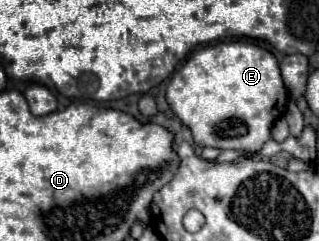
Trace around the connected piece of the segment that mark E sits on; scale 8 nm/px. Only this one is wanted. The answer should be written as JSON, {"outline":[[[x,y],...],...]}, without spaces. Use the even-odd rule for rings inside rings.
{"outline":[[[216,42],[198,48],[184,62],[166,88],[166,100],[178,118],[192,130],[198,144],[216,146],[222,150],[260,150],[262,144],[270,140],[272,124],[286,112],[288,90],[282,82],[278,60],[270,50],[264,50],[252,42]]]}

